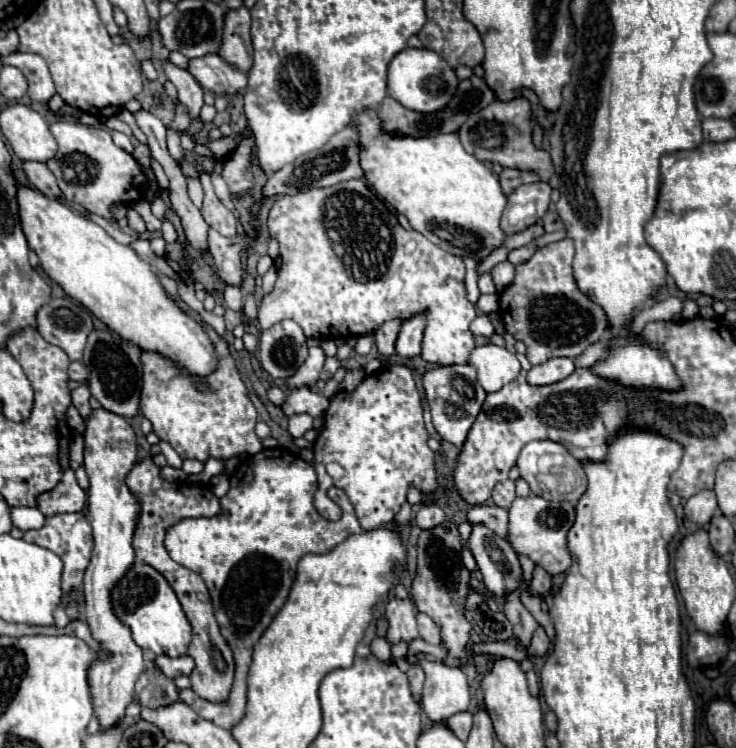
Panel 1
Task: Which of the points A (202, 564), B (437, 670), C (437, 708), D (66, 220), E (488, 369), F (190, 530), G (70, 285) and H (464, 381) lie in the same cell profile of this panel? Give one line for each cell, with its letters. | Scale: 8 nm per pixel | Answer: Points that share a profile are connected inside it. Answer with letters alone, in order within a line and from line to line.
A F
B C
D G
E
H

